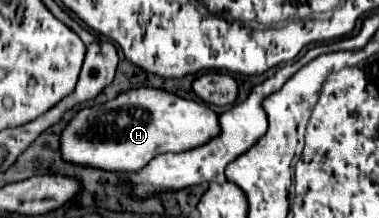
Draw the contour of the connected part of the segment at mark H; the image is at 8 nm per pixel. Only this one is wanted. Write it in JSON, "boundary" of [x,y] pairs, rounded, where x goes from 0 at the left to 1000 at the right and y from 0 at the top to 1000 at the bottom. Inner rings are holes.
{"boundary":[[[372,399],[319,427],[309,454],[282,463],[272,482],[214,500],[161,610],[161,702],[166,729],[203,757],[245,757],[277,784],[367,784],[420,702],[446,702],[446,693],[467,702],[467,693],[515,683],[520,665],[541,665],[541,647],[557,647],[573,610],[578,610],[578,528],[557,509],[546,482],[478,454],[425,408]]]}

